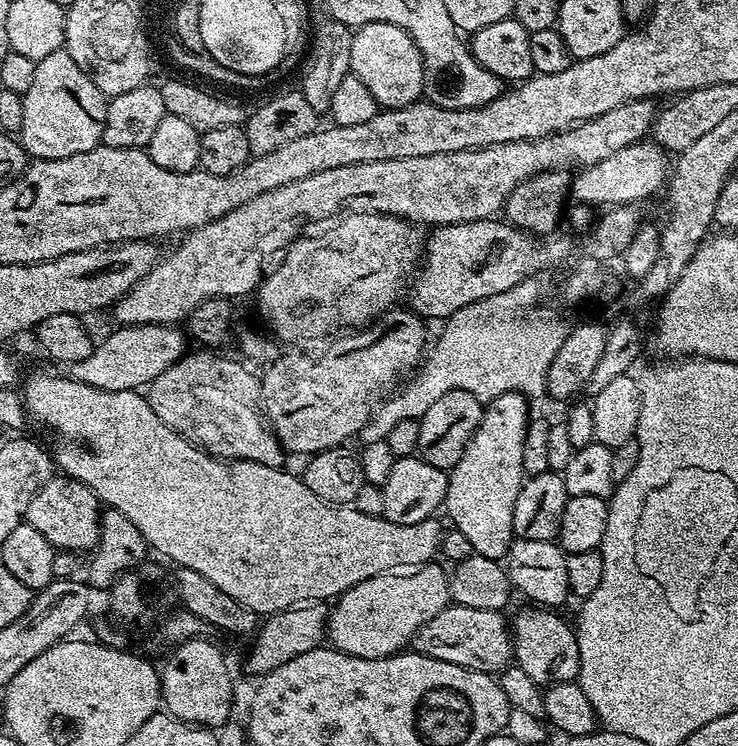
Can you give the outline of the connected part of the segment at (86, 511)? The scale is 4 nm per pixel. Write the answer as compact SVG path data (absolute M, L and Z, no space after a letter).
M63 474L53 475L28 504L26 522L46 538L53 548L68 552L84 552L95 548L100 537L102 505L82 482Z

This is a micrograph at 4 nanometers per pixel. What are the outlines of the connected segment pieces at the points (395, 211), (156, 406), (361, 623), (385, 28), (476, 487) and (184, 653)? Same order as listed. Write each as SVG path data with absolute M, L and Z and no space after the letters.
M651 99L628 100L622 106L614 106L614 110L606 110L606 114L598 114L593 120L581 120L572 125L571 128L564 129L563 132L553 132L551 136L546 138L538 138L537 140L519 140L518 142L506 142L505 144L495 144L489 148L476 148L474 150L458 150L450 154L426 154L418 158L398 158L397 160L383 160L382 162L358 162L354 166L337 166L335 170L318 170L318 174L310 174L310 178L298 178L294 182L286 182L286 186L277 186L275 190L266 190L266 194L258 194L258 198L250 198L250 202L242 202L242 206L238 206L234 210L230 210L230 214L226 214L222 218L218 218L214 222L204 224L201 228L194 228L191 232L183 237L184 240L177 246L173 252L168 252L157 259L156 264L149 272L143 276L136 285L127 292L122 299L117 300L111 309L110 315L117 321L120 326L129 324L171 324L179 325L181 322L187 321L189 314L194 310L194 306L198 306L202 302L206 302L210 298L237 298L236 296L244 296L255 293L261 279L262 271L260 267L277 254L283 253L284 249L301 235L303 226L307 220L328 220L339 217L341 214L380 214L382 216L396 216L400 220L409 221L417 226L437 226L444 224L458 224L478 222L479 220L493 219L503 209L505 202L510 198L512 191L522 182L526 182L531 176L536 176L540 172L559 172L561 170L572 170L575 164L581 169L594 166L598 162L602 162L602 158L610 158L610 154L618 154L618 150L626 150L626 146L638 144L651 133L652 124L656 121L658 108L655 107Z
M212 350L189 351L178 362L158 378L154 378L152 383L147 385L146 395L154 414L170 426L182 438L186 438L196 447L204 449L210 456L219 456L221 460L249 460L265 464L271 468L281 467L285 462L286 453L278 438L268 427L263 411L260 407L260 382L257 373L252 373L250 369L243 368L236 360L227 360Z
M429 562L407 574L385 574L358 582L358 586L335 597L328 613L327 643L358 658L393 656L407 649L418 629L449 607L448 577L436 562Z
M386 22L362 24L353 31L350 72L374 94L381 109L404 108L417 103L424 90L424 67L418 46L414 46L406 30Z
M507 392L485 405L482 422L478 430L471 436L470 442L463 451L462 458L449 471L447 498L444 510L447 510L451 525L469 539L473 553L478 556L501 561L509 550L515 537L513 530L514 505L518 500L518 492L525 482L522 466L523 447L526 430L532 414L528 412L529 399L520 392Z
M184 640L171 649L164 668L159 669L160 698L163 711L199 728L219 729L227 724L232 712L232 676L224 661L224 652L212 640Z

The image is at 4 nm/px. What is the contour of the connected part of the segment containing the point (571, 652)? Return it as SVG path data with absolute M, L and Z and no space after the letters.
M524 606L516 617L511 617L512 655L515 667L526 670L530 678L541 686L573 682L580 674L580 655L576 629L568 624L556 610L543 606Z

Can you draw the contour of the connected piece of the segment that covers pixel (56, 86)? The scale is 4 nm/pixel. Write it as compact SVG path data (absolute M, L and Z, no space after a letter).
M63 48L36 61L34 82L30 82L30 90L26 90L23 98L18 139L29 157L57 160L70 158L74 154L86 154L86 150L101 147L108 100Z

